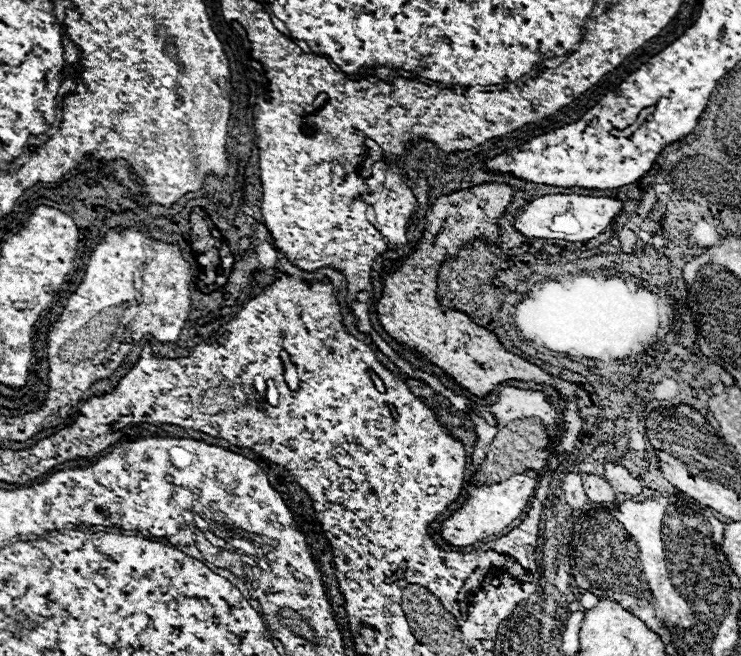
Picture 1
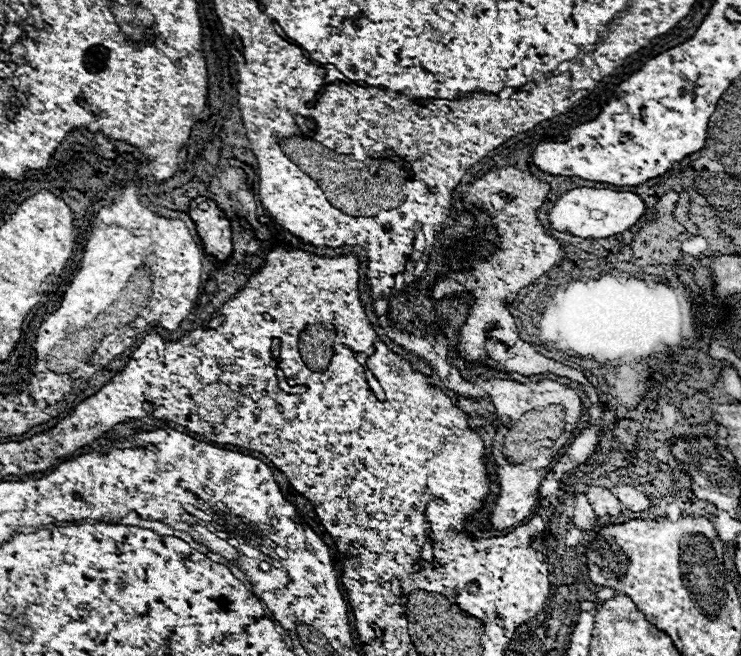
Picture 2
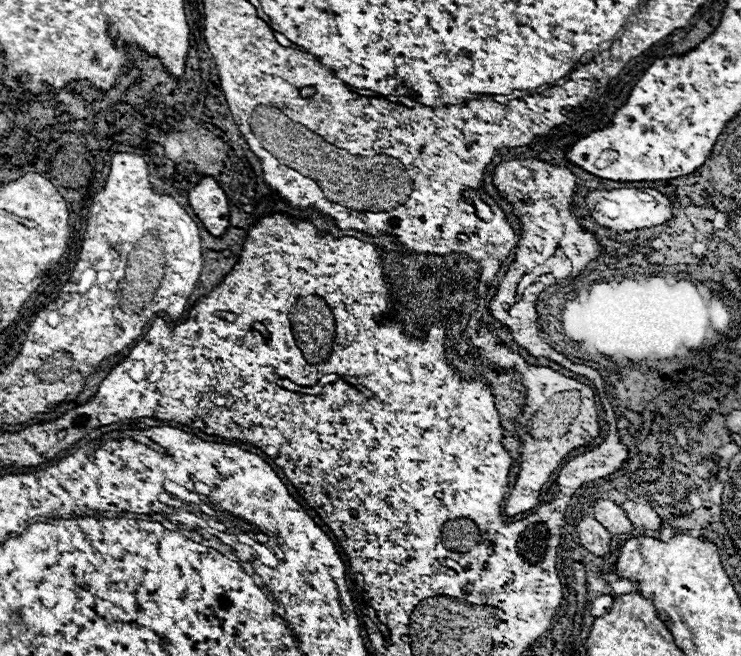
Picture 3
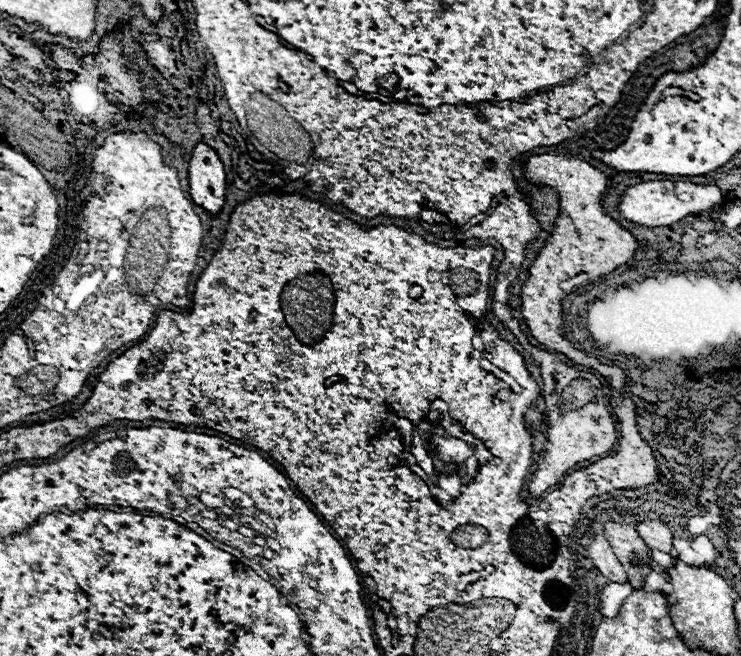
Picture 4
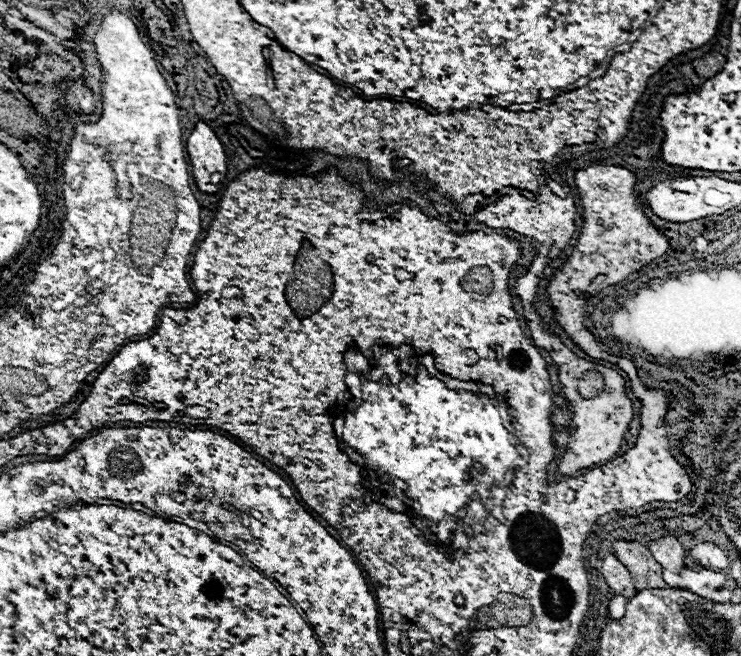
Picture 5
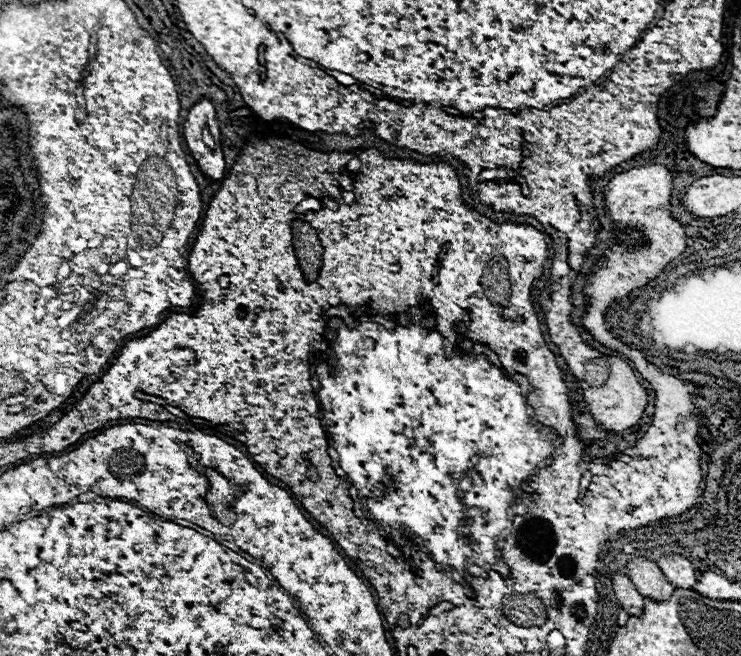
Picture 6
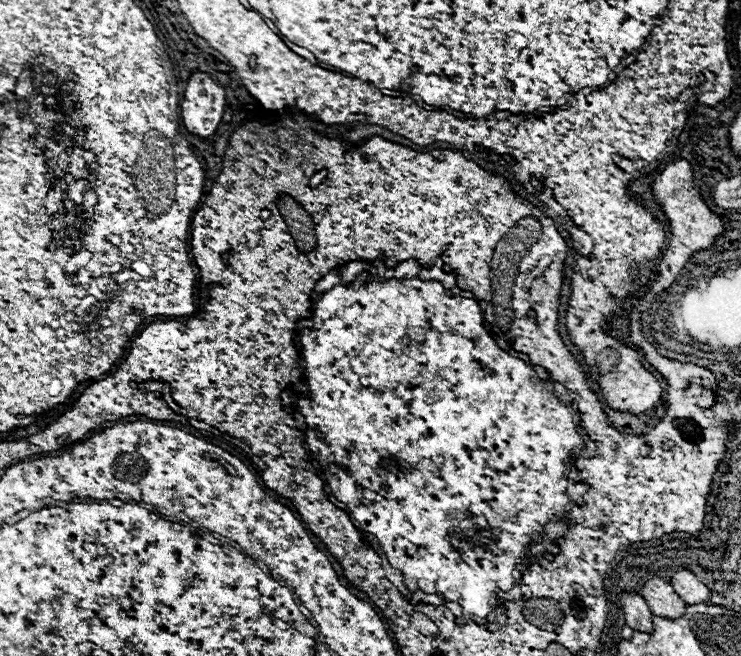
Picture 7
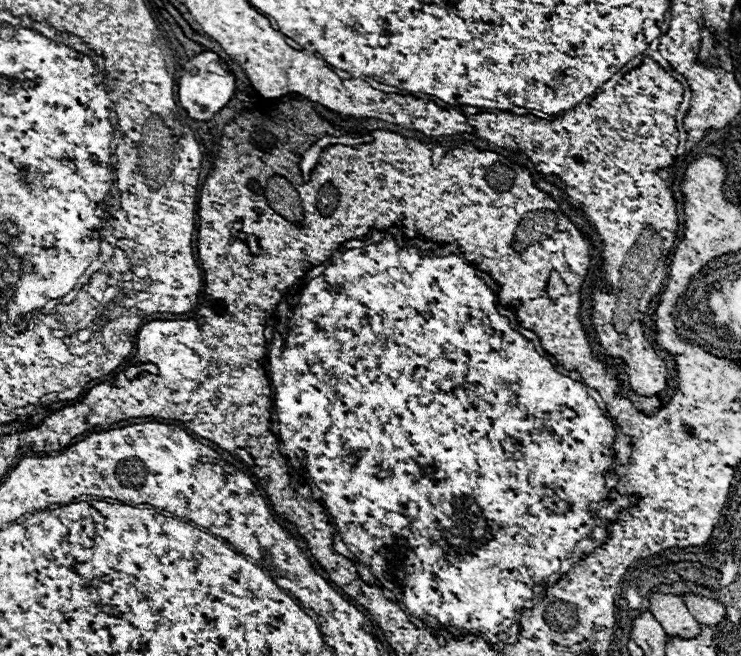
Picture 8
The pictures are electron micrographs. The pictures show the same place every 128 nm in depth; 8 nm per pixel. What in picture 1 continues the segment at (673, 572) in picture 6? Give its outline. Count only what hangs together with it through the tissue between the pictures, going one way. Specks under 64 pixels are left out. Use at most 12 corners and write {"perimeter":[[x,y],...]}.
{"perimeter":[[610,462],[604,476],[616,494],[640,496],[640,482],[624,466]]}

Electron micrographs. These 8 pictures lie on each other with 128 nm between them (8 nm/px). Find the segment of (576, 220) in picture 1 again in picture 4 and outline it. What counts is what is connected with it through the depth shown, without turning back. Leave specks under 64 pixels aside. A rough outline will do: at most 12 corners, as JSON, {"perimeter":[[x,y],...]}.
{"perimeter":[[642,182],[618,212],[642,226],[670,226],[722,204],[714,184]]}

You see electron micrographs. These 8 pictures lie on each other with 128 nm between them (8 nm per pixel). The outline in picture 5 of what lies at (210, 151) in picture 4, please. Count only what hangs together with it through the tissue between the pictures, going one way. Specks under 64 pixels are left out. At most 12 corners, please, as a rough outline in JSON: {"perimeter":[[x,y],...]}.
{"perimeter":[[204,120],[186,152],[196,186],[216,194],[226,180],[222,142]]}

